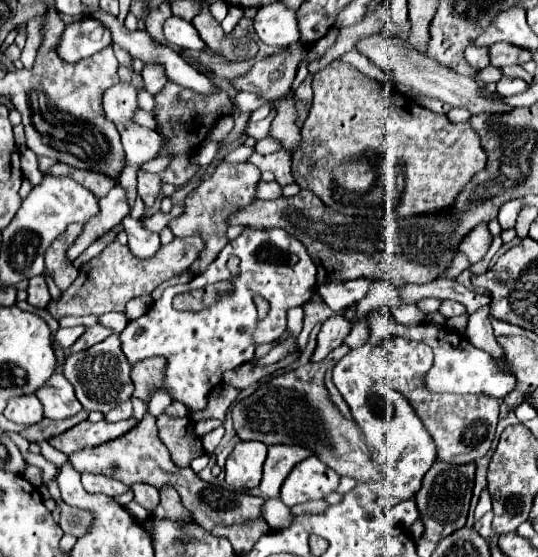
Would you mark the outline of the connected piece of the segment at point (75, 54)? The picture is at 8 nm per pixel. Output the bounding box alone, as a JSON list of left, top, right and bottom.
[57,17,111,63]

